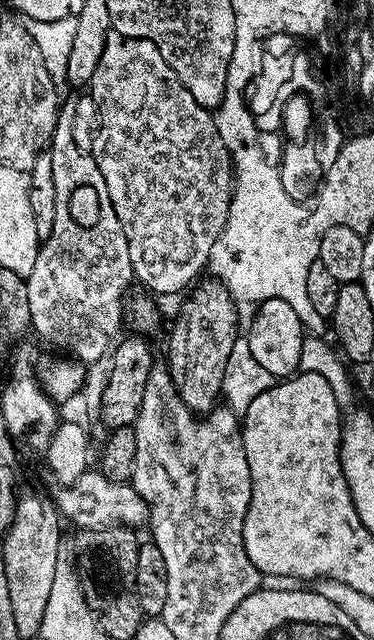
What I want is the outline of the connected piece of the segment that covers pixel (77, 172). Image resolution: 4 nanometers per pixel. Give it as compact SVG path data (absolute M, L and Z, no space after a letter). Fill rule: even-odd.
M73 135L69 141L57 137L48 153L55 181L55 223L50 237L40 242L35 267L31 267L31 275L25 282L31 311L29 323L32 332L37 332L57 351L90 363L106 356L118 340L125 292L135 281L133 264L127 235L123 235L119 215L115 215L107 183L99 175L92 152L75 143ZM80 193L93 196L91 221L83 221L77 215L75 203Z

